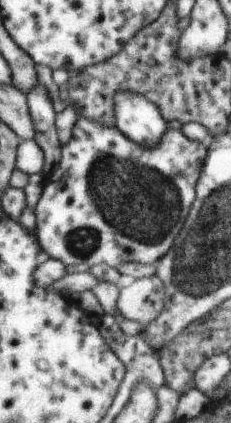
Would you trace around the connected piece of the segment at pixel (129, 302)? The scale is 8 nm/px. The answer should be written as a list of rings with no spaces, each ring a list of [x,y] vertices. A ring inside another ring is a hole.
[[[156,275],[139,278],[119,291],[117,309],[125,318],[146,327],[162,312],[164,297],[164,285]]]

